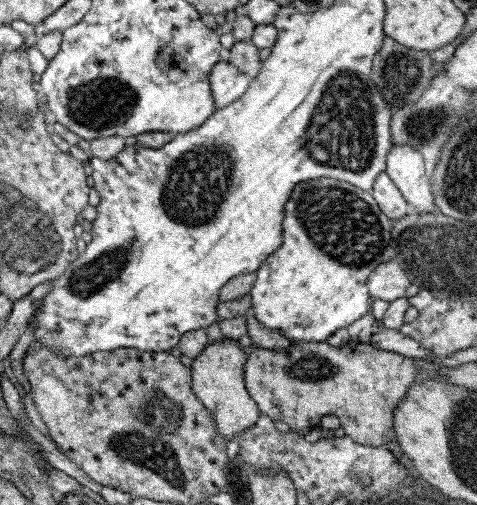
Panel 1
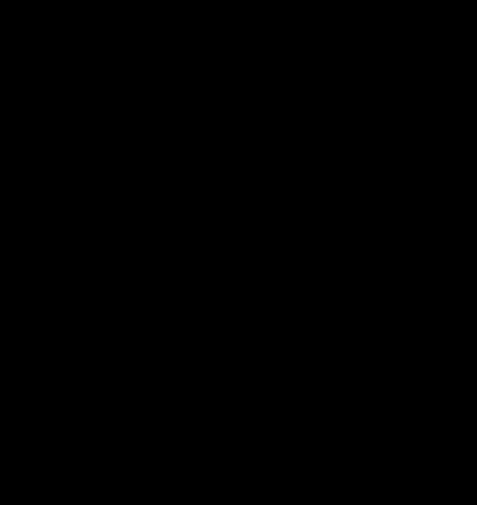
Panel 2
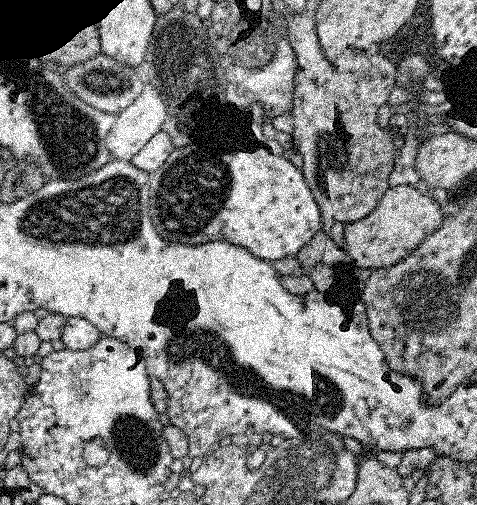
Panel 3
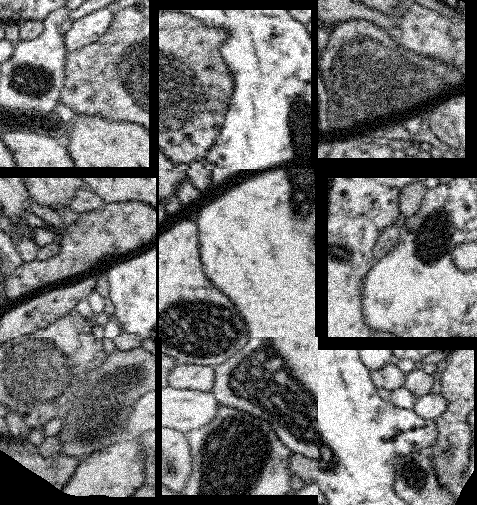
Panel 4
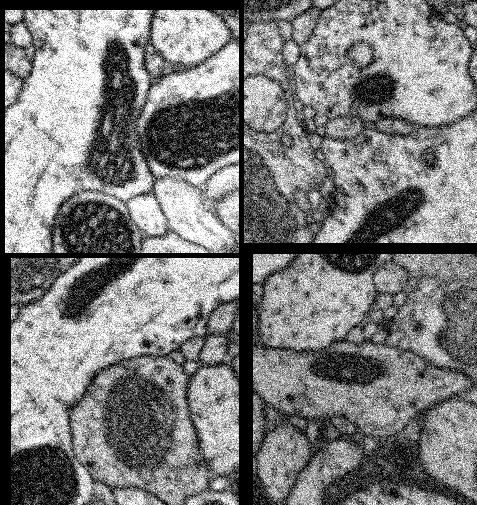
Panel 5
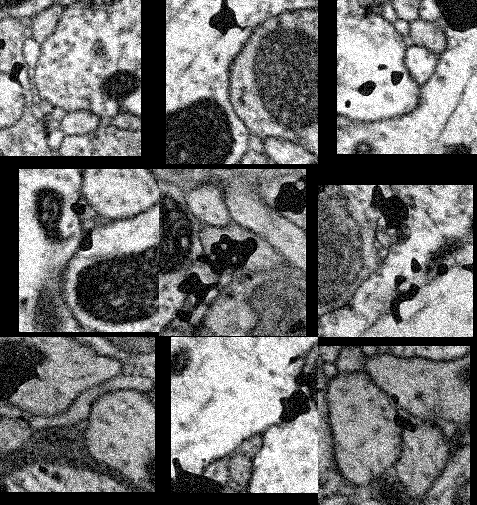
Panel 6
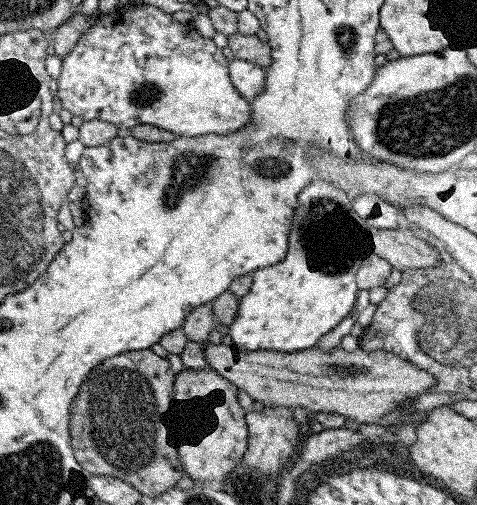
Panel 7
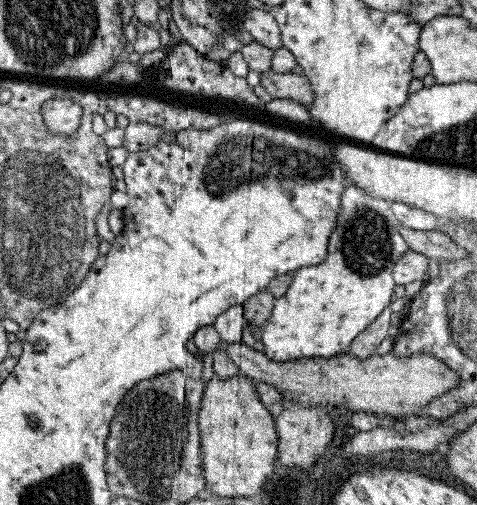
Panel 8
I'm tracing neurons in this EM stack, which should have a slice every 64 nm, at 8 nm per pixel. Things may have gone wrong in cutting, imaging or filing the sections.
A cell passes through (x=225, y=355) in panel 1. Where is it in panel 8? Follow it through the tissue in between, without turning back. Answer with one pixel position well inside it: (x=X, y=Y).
(x=239, y=443)

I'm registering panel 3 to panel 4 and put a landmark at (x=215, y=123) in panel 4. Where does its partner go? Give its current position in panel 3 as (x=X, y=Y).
(x=378, y=328)

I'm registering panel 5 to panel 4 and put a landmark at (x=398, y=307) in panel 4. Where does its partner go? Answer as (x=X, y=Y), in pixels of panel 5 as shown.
(x=440, y=82)

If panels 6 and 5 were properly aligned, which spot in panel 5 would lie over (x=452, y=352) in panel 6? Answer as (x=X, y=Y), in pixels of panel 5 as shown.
(x=314, y=345)

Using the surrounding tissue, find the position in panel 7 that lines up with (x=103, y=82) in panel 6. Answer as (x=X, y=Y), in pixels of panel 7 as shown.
(x=122, y=94)

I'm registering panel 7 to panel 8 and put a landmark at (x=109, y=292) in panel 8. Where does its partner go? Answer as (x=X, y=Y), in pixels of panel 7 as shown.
(x=71, y=277)

